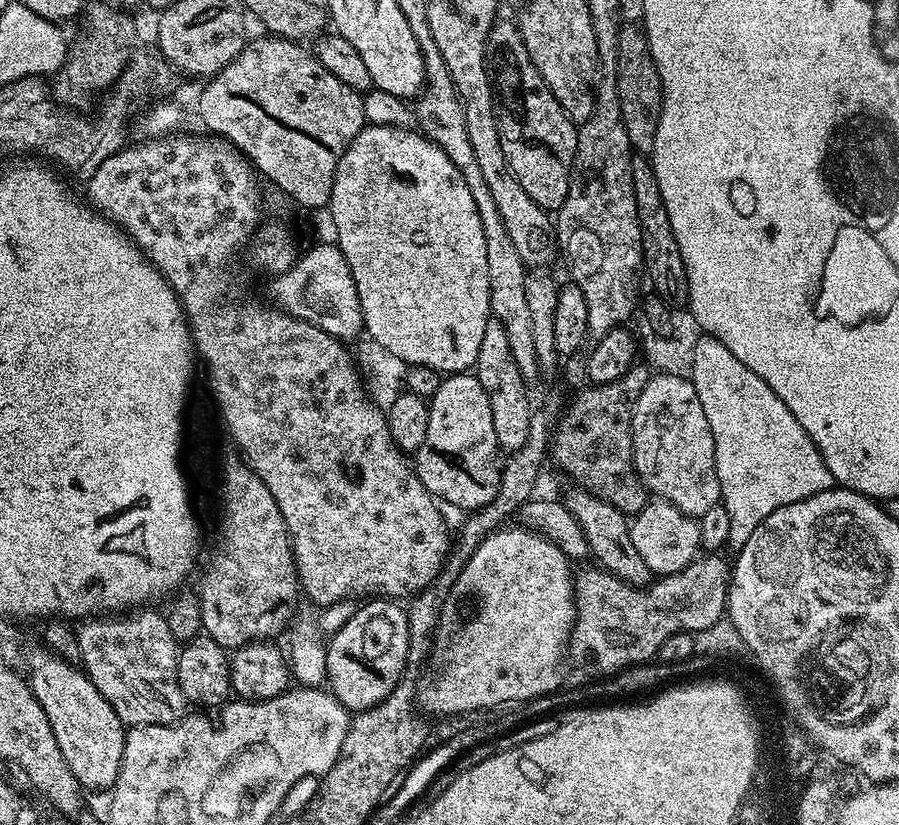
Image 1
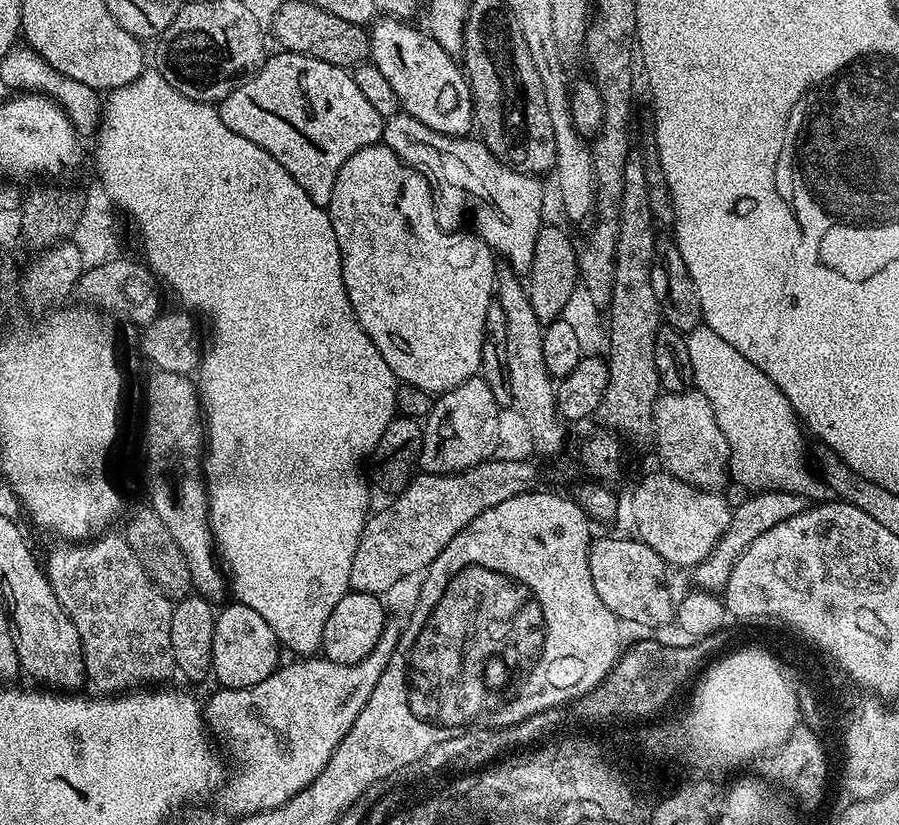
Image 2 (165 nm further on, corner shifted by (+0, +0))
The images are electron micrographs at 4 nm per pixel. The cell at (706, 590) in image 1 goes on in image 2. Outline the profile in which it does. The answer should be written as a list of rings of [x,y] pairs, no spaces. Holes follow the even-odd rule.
[[[754,492],[749,494],[742,506],[732,509],[732,517],[722,534],[722,538],[714,546],[703,562],[694,569],[697,589],[706,592],[723,593],[730,582],[733,566],[742,558],[742,554],[754,542],[754,538],[762,538],[766,530],[778,526],[778,522],[786,522],[786,518],[794,518],[794,514],[802,514],[806,507],[805,497],[789,492]]]

